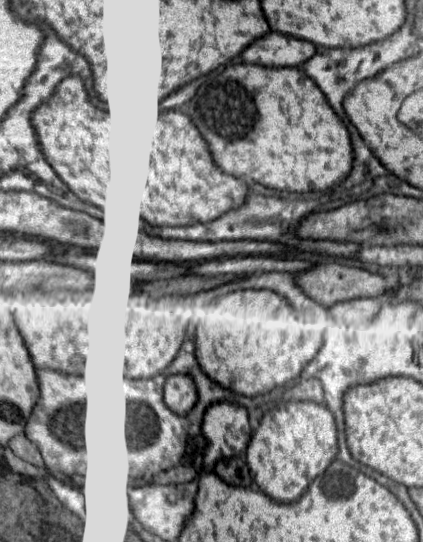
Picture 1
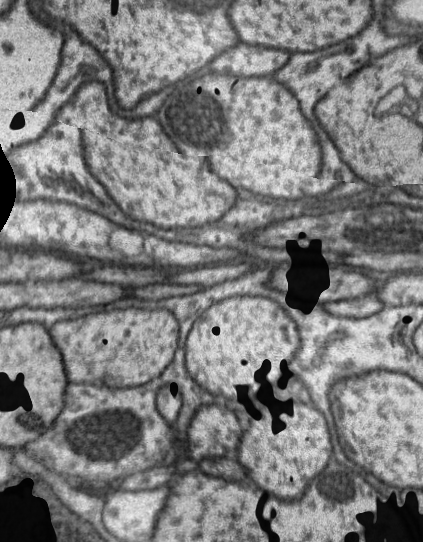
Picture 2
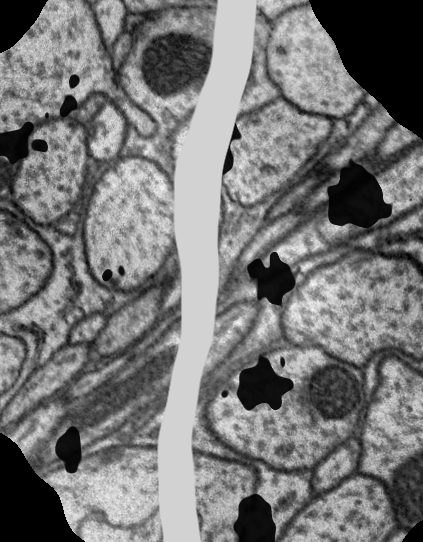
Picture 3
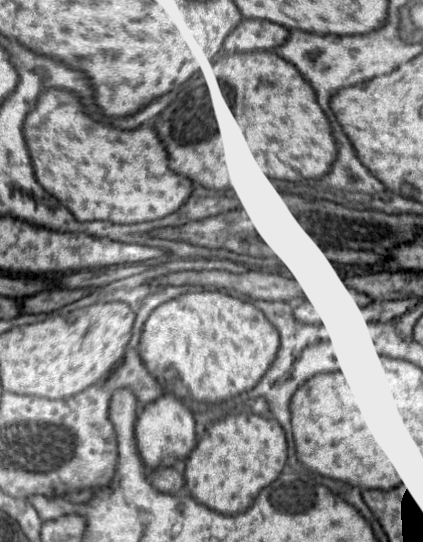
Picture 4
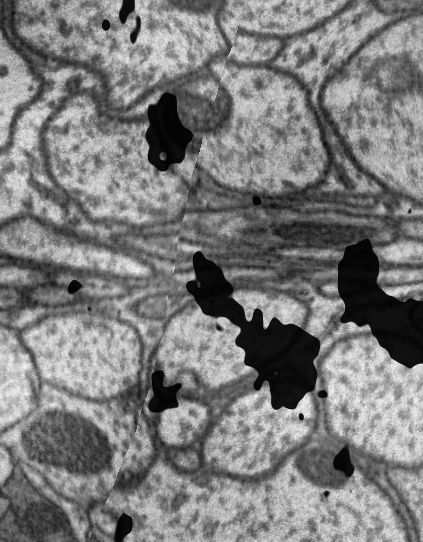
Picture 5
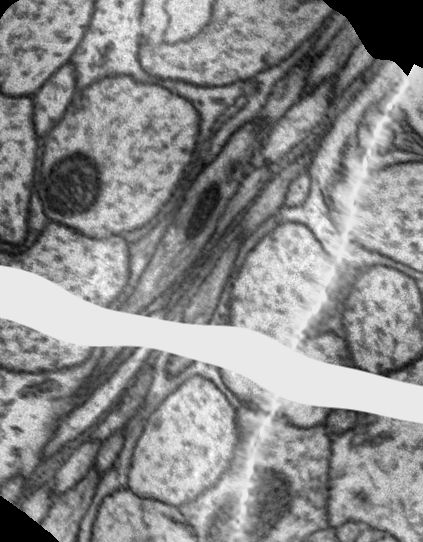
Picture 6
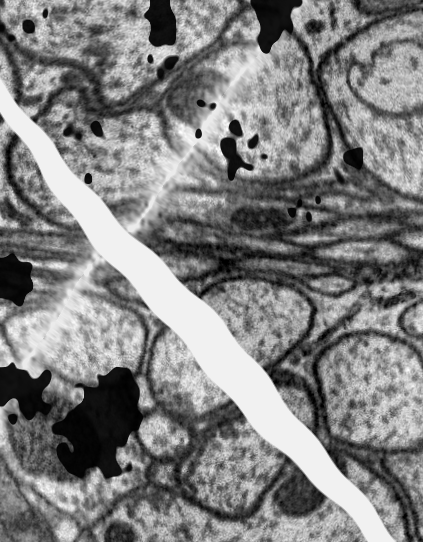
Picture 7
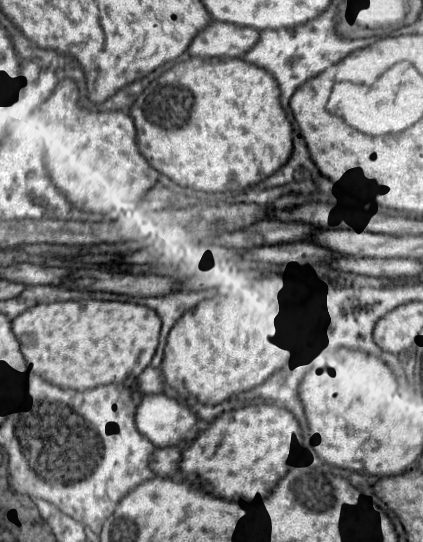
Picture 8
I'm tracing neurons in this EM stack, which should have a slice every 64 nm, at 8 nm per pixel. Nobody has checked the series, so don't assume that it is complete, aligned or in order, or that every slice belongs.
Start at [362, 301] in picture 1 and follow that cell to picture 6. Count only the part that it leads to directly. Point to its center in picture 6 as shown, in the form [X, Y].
[298, 191]

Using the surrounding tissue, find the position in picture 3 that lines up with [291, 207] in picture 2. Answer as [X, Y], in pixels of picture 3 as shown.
[223, 371]

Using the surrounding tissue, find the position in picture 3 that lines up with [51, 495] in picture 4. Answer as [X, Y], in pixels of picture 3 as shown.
[133, 29]

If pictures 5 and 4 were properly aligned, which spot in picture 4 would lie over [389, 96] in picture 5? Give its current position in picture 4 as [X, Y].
[396, 120]

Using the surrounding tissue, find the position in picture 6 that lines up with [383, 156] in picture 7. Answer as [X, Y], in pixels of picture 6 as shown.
[225, 67]

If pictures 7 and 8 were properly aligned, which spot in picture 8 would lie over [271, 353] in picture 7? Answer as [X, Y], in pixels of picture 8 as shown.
[255, 377]

